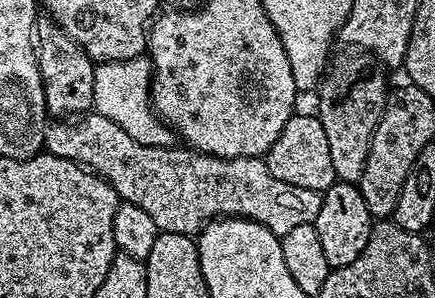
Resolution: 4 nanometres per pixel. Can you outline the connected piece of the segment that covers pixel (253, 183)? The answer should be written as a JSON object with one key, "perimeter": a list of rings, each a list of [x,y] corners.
{"perimeter":[[[88,111],[82,115],[76,116],[74,119],[59,119],[54,123],[46,126],[43,135],[43,144],[46,152],[57,155],[61,159],[69,159],[76,161],[77,164],[89,169],[97,174],[98,177],[104,177],[109,183],[109,187],[113,187],[113,191],[117,191],[120,202],[128,201],[133,203],[133,207],[141,207],[141,211],[146,211],[152,217],[153,223],[157,223],[157,227],[164,233],[176,233],[177,235],[185,235],[191,237],[198,234],[199,230],[210,221],[220,217],[244,217],[250,221],[261,223],[261,227],[269,227],[269,231],[273,231],[273,235],[282,238],[289,235],[289,231],[293,231],[293,227],[301,227],[302,225],[314,225],[317,219],[317,211],[321,211],[321,203],[323,202],[323,194],[317,191],[309,191],[309,187],[293,187],[293,183],[285,183],[282,179],[277,179],[269,171],[266,160],[263,157],[214,157],[208,153],[199,153],[196,149],[190,147],[165,147],[165,146],[146,146],[144,143],[137,143],[128,132],[123,131],[117,123],[113,123],[111,119],[107,119],[105,115],[101,115],[96,111]]]}

